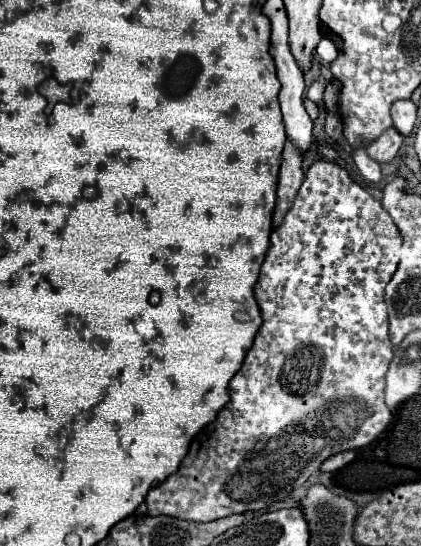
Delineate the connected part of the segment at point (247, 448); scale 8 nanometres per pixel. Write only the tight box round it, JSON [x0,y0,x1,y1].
[146,161,402,521]

